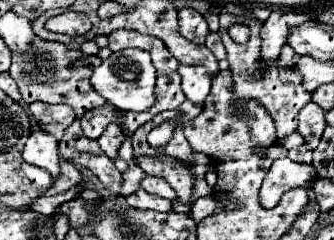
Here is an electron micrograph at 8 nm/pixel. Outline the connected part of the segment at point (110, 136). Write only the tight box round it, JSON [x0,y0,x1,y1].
[98,125,124,161]

